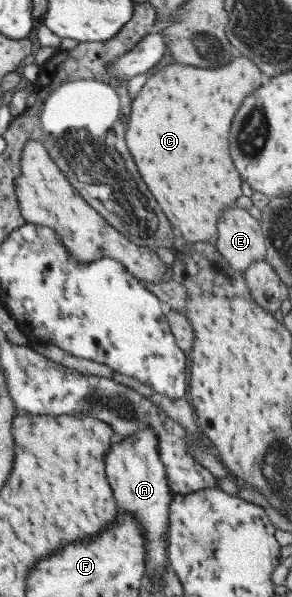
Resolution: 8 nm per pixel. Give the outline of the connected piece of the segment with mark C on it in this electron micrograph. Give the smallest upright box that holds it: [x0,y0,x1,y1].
[125,53,264,243]

